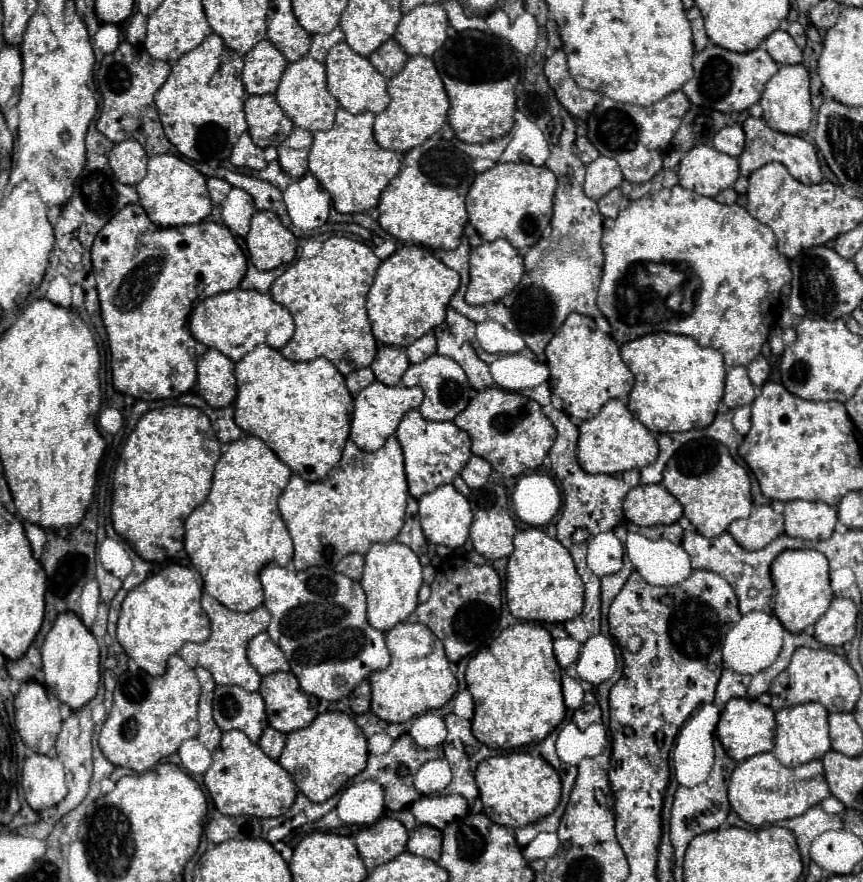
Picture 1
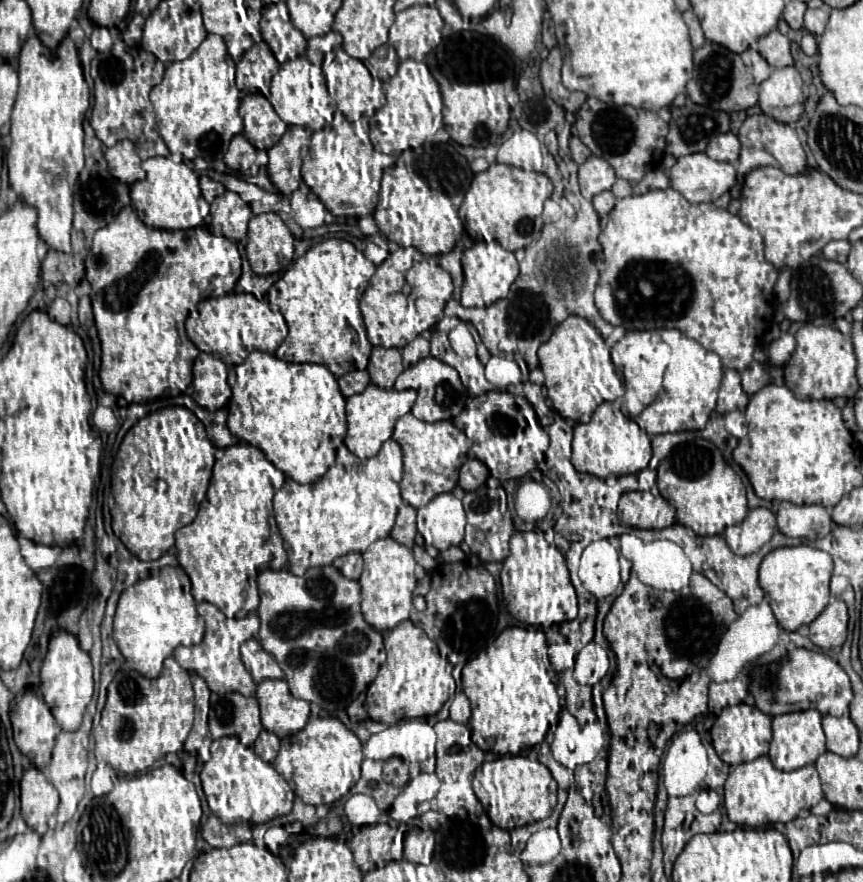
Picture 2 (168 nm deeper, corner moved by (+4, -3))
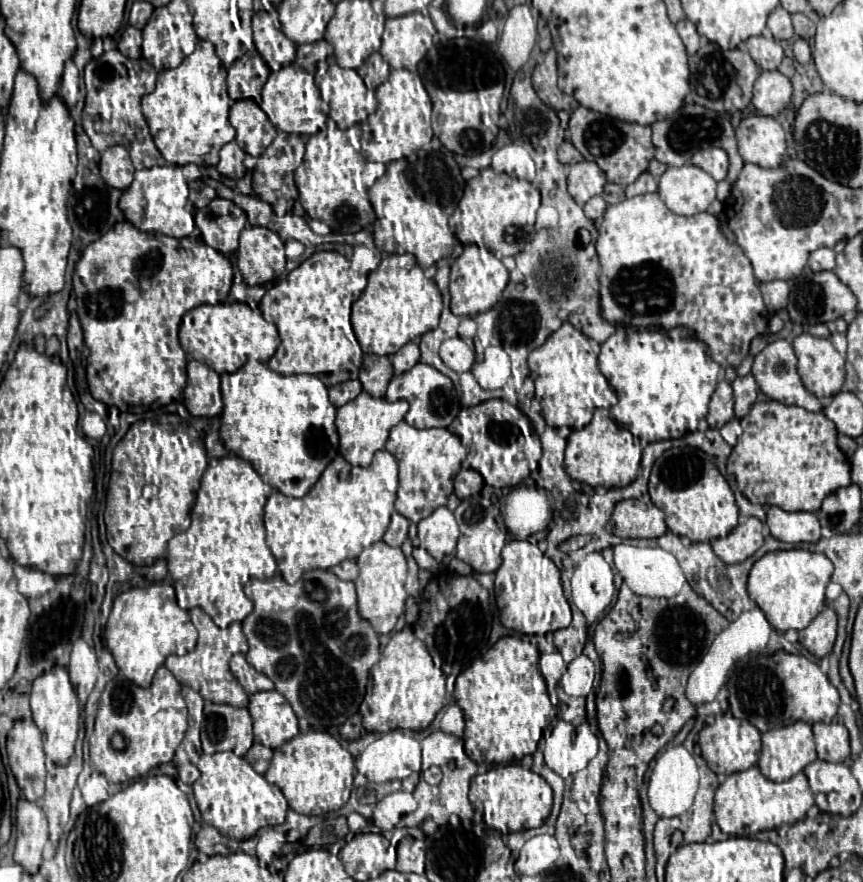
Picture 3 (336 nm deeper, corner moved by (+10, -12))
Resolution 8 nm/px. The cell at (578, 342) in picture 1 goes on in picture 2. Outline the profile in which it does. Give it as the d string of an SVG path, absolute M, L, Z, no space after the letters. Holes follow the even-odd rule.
M570 315L566 321L562 321L552 337L540 345L538 359L546 377L544 385L548 389L548 399L564 419L574 423L588 423L600 403L614 401L624 395L624 383L610 359L610 347L594 329L594 325L584 317Z

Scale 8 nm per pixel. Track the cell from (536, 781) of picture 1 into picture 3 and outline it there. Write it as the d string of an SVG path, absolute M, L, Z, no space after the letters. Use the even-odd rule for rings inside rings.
M498 764L488 772L472 778L470 802L474 810L482 812L484 822L490 828L498 830L500 834L510 834L544 824L552 810L552 788L542 776L532 770L524 770L518 764Z

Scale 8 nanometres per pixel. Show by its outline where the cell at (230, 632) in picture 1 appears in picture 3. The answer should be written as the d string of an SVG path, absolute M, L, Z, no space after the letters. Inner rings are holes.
M192 608L190 610L192 616L192 624L198 630L198 644L192 652L184 654L184 656L168 656L166 658L166 668L174 674L174 678L184 684L190 686L192 690L196 690L204 700L216 702L216 704L230 704L230 706L246 706L248 704L248 694L244 692L244 688L236 682L236 678L230 672L230 658L234 654L244 654L248 651L248 642L242 632L242 622L232 622L226 628L218 628L212 618L202 610L202 608Z

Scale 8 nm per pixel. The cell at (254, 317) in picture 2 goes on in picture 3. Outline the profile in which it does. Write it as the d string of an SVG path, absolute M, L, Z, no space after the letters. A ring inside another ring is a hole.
M242 302L232 304L202 304L184 314L180 322L180 344L188 358L204 362L218 374L236 372L248 358L258 358L260 362L268 362L278 344L278 330L274 324L266 322L262 314L256 314L250 306Z

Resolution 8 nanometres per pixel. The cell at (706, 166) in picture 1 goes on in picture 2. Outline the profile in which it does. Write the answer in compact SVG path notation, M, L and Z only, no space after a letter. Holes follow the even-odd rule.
M690 153L680 157L668 177L670 185L690 203L716 201L736 185L734 165L714 161L706 153Z

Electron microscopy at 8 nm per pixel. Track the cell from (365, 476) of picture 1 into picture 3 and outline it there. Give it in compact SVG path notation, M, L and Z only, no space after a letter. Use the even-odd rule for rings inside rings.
M378 450L368 468L350 466L344 458L334 458L320 476L320 480L312 486L312 490L304 498L288 498L280 492L272 492L272 496L266 502L266 516L264 516L268 532L266 544L274 554L278 570L284 576L284 580L296 582L306 570L314 568L328 570L348 558L358 558L360 550L382 540L390 524L390 516L394 512L396 488L398 488L396 460L386 450Z

